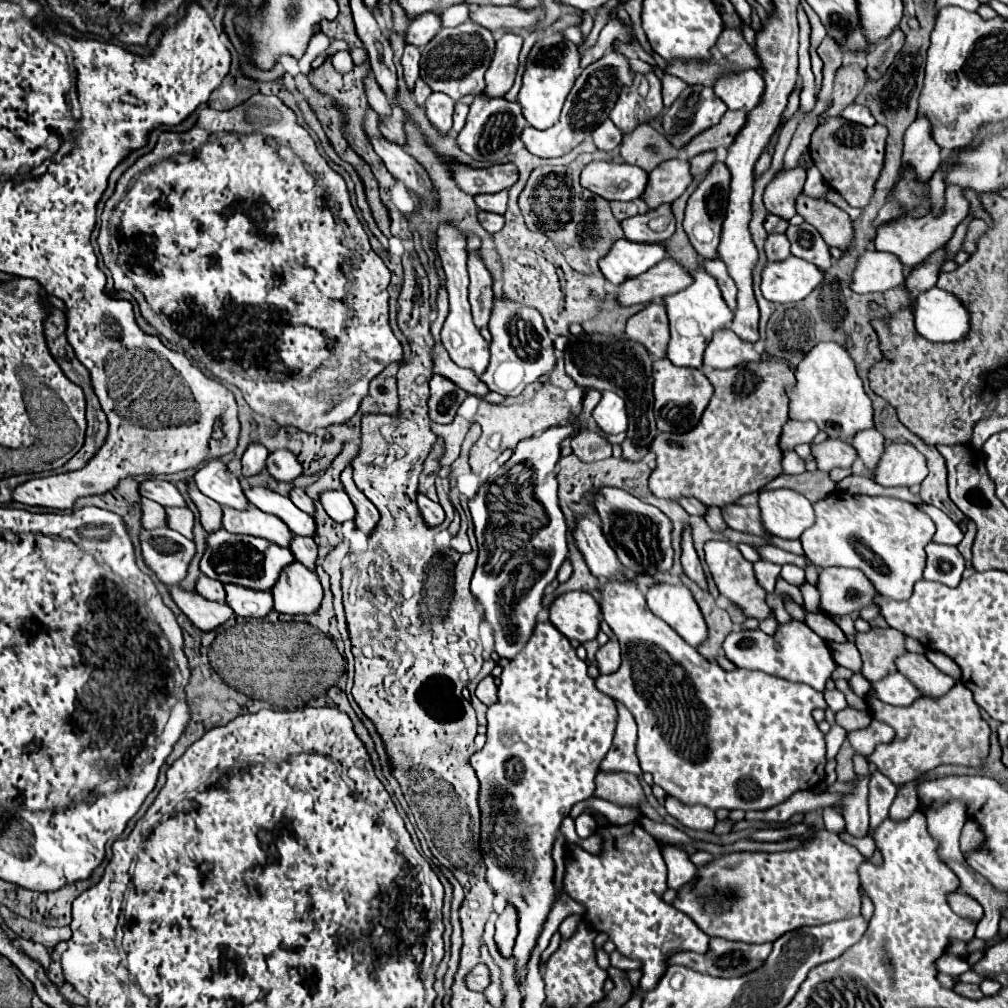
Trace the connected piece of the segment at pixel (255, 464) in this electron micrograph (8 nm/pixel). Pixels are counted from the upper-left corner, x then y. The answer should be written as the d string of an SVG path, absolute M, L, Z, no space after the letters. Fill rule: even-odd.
M252 442L242 454L242 474L244 476L258 474L266 466L266 456L268 456L268 450L262 444Z

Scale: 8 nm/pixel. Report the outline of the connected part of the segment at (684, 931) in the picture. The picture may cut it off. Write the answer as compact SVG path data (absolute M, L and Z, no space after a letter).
M610 824L604 826L600 834L604 838L600 856L588 854L580 846L572 848L570 858L566 858L564 890L586 906L586 920L590 926L598 932L606 932L620 954L642 962L640 988L652 990L666 972L668 954L680 950L706 952L710 936L706 936L686 914L670 906L676 898L676 890L666 886L666 864L660 854L660 844L640 824Z

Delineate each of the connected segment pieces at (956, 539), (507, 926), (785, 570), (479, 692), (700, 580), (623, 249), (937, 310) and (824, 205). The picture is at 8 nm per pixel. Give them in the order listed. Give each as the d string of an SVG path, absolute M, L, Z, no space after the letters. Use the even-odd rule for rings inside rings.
M920 506L920 510L924 510L936 522L938 530L934 534L934 542L938 542L938 544L952 544L952 546L960 544L960 540L964 538L964 532L942 510L938 510L934 506Z
M506 906L504 914L500 914L498 920L496 920L496 934L494 934L498 952L504 958L512 956L512 946L514 946L516 934L518 934L518 916L516 916L516 910L512 906Z
M786 564L782 566L782 572L780 572L780 578L784 578L788 584L792 586L802 586L806 580L804 580L804 570L794 566L794 564Z
M492 676L484 678L478 688L476 688L476 696L486 704L486 706L492 706L496 702L496 684L492 680Z
M686 526L684 532L682 532L682 556L680 556L680 562L682 562L682 568L684 568L686 576L692 578L702 590L706 590L706 578L704 578L698 554L696 554L696 550L692 546L692 528L690 526Z
M626 238L614 242L604 258L600 258L600 270L604 278L612 284L622 284L628 278L634 278L646 272L650 266L666 258L664 244L636 244Z
M938 286L914 300L912 312L916 316L916 330L930 342L962 340L970 328L966 306L950 292Z
M802 192L796 198L796 212L820 232L828 246L846 250L846 246L852 244L854 232L850 216L828 200L810 198Z

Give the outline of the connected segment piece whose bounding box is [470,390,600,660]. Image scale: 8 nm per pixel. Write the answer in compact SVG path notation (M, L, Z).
M586 390L578 420L562 428L550 428L540 438L522 440L512 458L482 484L474 500L470 500L474 534L480 550L472 576L472 594L484 606L484 616L494 628L496 652L502 658L512 660L532 636L536 616L542 608L544 588L556 578L558 568L568 556L568 530L558 506L554 468L560 458L562 440L588 422L598 402L600 392Z

